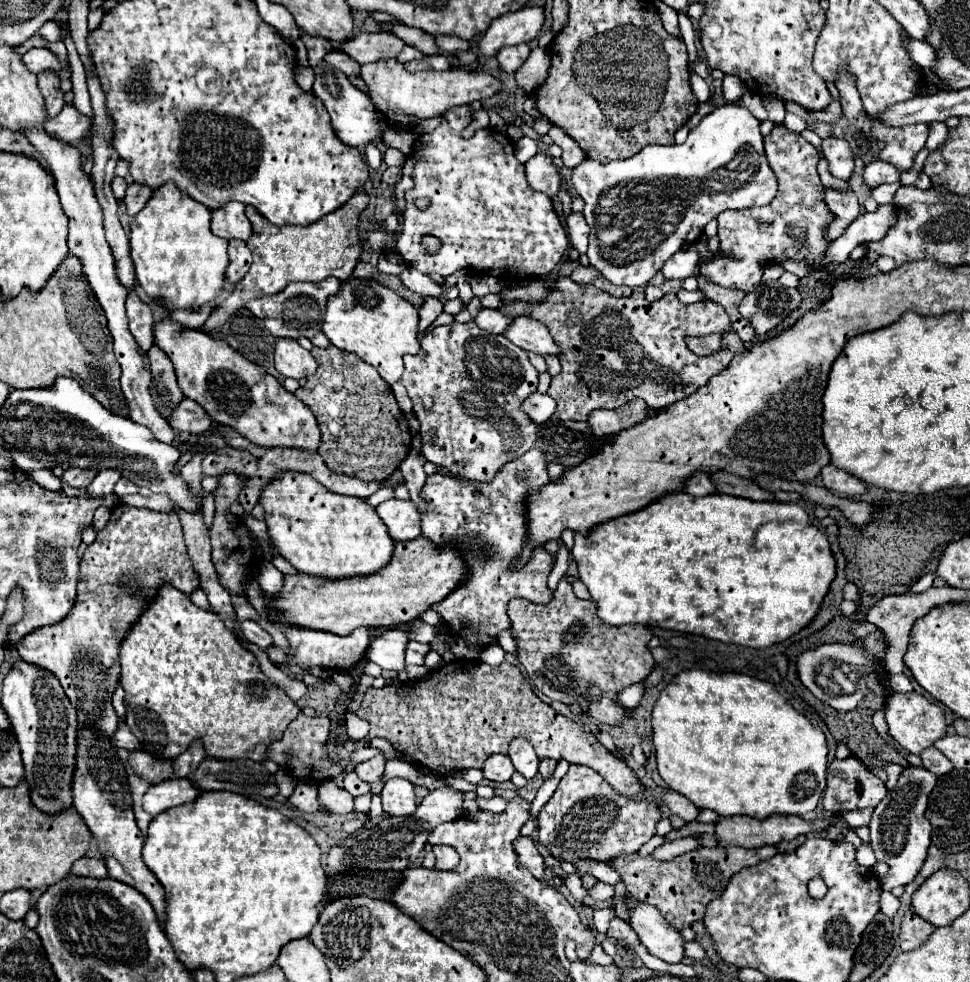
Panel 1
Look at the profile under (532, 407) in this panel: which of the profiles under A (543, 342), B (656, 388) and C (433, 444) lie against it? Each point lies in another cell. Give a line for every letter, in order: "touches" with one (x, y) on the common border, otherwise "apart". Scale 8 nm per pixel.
A: apart
B: touches (555, 403)
C: touches (527, 412)

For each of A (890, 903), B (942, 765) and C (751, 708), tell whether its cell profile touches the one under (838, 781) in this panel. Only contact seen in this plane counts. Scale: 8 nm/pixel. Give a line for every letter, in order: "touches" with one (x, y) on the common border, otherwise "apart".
A: apart
B: apart
C: touches (826, 782)

